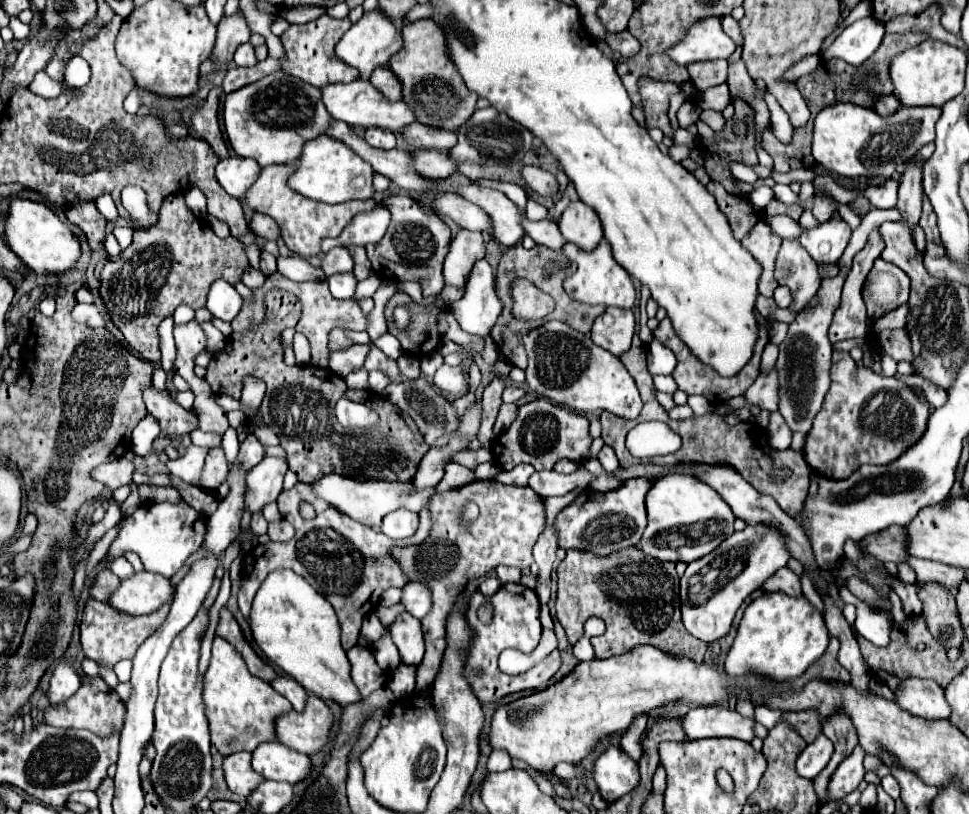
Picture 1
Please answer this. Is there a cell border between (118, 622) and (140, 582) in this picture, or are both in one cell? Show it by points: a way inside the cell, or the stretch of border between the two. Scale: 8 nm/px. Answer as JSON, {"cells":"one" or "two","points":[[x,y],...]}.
{"cells":"two","points":[[109,602],[115,609],[132,616],[148,615],[153,613],[153,611],[158,611],[163,605],[170,604]]}

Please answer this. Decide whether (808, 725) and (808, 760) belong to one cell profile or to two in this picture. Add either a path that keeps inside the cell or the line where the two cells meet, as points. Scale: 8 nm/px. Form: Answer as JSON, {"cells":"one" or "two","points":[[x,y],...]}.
{"cells":"two","points":[[808,744],[812,743],[822,732]]}

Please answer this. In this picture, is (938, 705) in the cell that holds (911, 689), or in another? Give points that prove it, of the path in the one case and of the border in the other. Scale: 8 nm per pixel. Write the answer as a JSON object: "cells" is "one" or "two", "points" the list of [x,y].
{"cells":"one","points":[[927,703]]}

